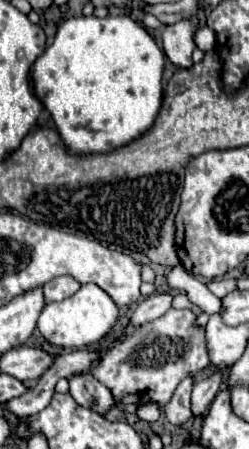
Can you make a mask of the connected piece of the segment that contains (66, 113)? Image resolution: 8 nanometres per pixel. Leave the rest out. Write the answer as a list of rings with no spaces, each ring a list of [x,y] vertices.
[[[79,16],[69,18],[59,26],[53,44],[35,60],[31,82],[35,96],[49,110],[67,152],[83,156],[121,148],[141,138],[153,126],[163,96],[163,64],[163,50],[147,30],[129,16]]]

